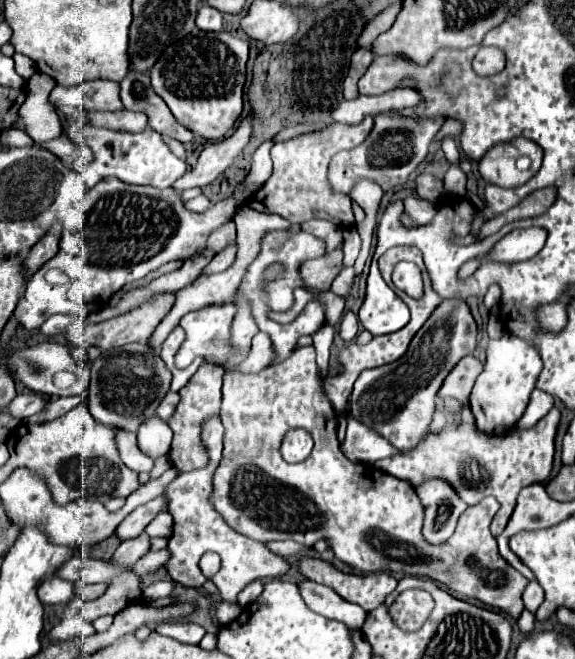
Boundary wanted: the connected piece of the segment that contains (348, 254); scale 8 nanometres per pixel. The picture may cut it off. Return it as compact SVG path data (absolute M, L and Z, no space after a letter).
M355 227L343 231L343 265L353 267L357 255L361 251L361 239Z

